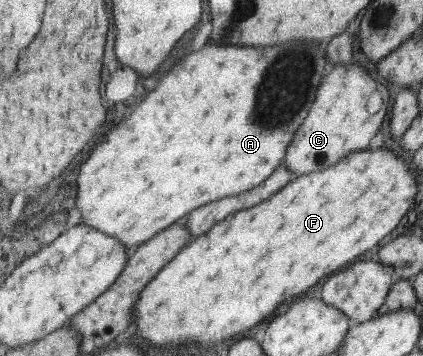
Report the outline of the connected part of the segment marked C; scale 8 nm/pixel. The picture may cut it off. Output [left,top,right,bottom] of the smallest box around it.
[282,60,390,180]

